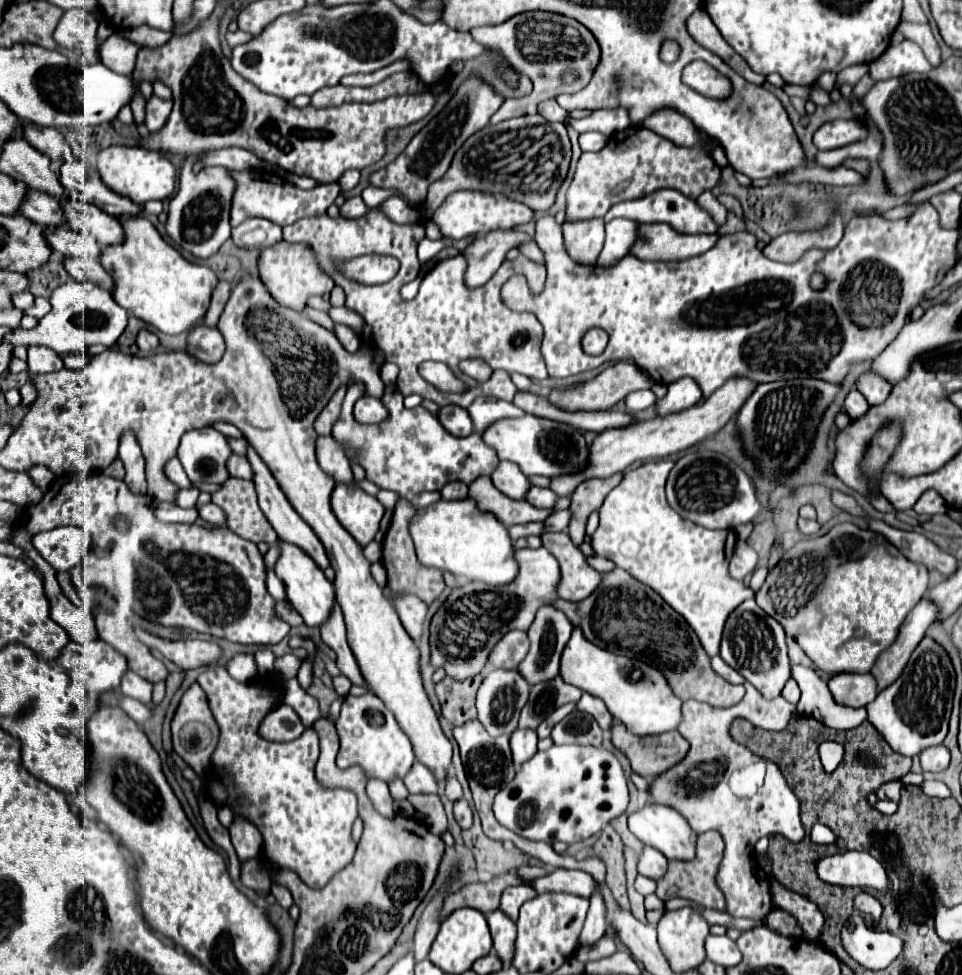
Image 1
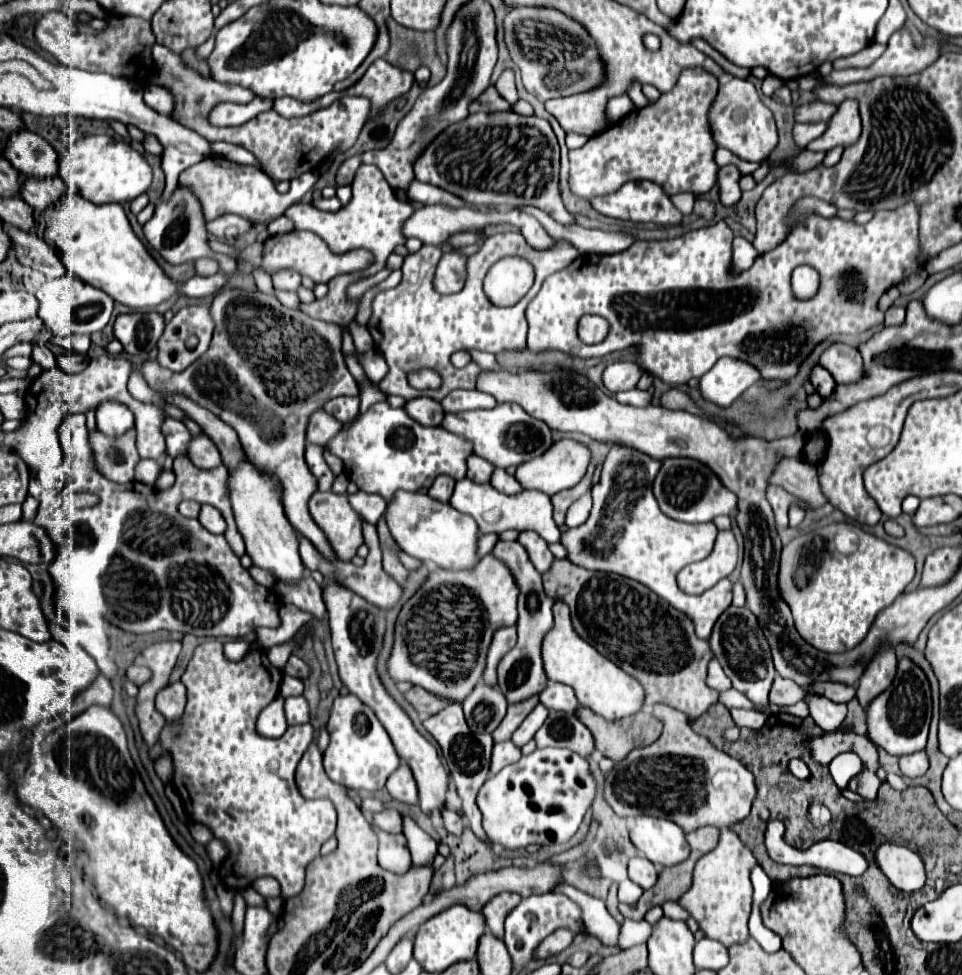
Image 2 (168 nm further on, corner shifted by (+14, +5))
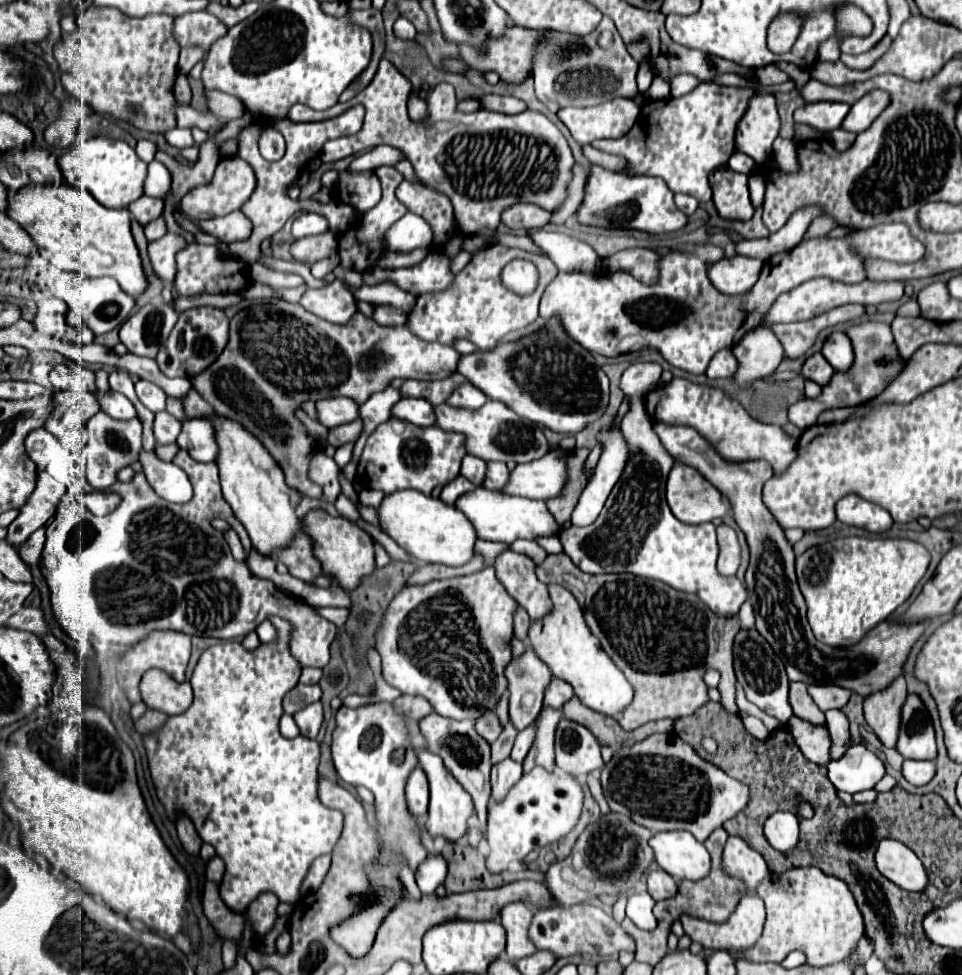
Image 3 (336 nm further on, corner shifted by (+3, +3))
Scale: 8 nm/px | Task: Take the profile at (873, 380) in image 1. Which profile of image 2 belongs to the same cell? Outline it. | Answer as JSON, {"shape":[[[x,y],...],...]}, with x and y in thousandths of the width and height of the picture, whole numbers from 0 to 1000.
{"shape":[[[868,352],[853,364],[853,376],[858,376],[870,393],[891,393],[899,385],[895,362],[889,356]]]}

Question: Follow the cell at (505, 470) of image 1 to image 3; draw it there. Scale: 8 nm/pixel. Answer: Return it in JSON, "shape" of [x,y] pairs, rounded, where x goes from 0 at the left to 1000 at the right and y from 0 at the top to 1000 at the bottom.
{"shape":[[[484,467],[480,471],[478,487],[484,489],[486,493],[491,493],[493,497],[501,497],[503,487],[505,487],[505,473],[501,473],[501,471],[493,469],[493,467]]]}

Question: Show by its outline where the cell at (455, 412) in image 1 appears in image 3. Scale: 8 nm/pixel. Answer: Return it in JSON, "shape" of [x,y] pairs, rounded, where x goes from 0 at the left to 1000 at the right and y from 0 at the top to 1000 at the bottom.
{"shape":[[[418,407],[410,417],[407,417],[407,428],[426,432],[437,438],[451,436],[453,426],[449,415],[443,409],[428,409],[428,407]]]}

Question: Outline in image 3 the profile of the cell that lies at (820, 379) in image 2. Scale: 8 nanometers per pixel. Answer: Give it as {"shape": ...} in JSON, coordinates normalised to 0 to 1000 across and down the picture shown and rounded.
{"shape":[[[846,362],[846,364],[842,364],[842,366],[836,370],[836,374],[834,374],[834,385],[836,385],[838,389],[848,391],[850,395],[857,395],[857,393],[861,393],[863,387],[867,385],[867,378],[863,376],[863,372],[857,368],[854,362]]]}

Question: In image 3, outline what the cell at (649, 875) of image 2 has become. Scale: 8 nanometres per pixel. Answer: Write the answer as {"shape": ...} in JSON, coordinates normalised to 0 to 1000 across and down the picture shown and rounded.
{"shape":[[[684,891],[674,897],[674,916],[678,918],[680,924],[696,922],[699,918],[703,918],[703,914],[705,914],[705,906],[692,893]]]}

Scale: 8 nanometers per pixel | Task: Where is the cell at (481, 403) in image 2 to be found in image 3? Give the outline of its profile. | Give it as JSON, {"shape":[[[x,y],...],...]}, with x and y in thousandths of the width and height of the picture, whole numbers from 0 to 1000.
{"shape":[[[482,393],[478,397],[474,397],[474,401],[470,401],[470,405],[466,407],[466,413],[470,417],[482,417],[482,419],[497,419],[507,411],[507,407],[495,399],[491,393]]]}

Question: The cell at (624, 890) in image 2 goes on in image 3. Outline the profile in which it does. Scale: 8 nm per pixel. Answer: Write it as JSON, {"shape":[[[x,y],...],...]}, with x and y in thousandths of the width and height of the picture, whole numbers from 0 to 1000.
{"shape":[[[674,916],[655,918],[653,928],[651,928],[651,941],[655,941],[663,953],[678,955],[678,953],[682,953],[682,943],[678,938],[678,930],[680,930],[680,922]]]}

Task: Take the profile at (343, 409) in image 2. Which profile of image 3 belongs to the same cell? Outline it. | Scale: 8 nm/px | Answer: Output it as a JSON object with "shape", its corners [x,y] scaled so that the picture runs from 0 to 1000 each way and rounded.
{"shape":[[[345,407],[328,411],[328,428],[331,434],[339,440],[351,438],[358,434],[366,434],[372,430],[372,415],[362,407]]]}

